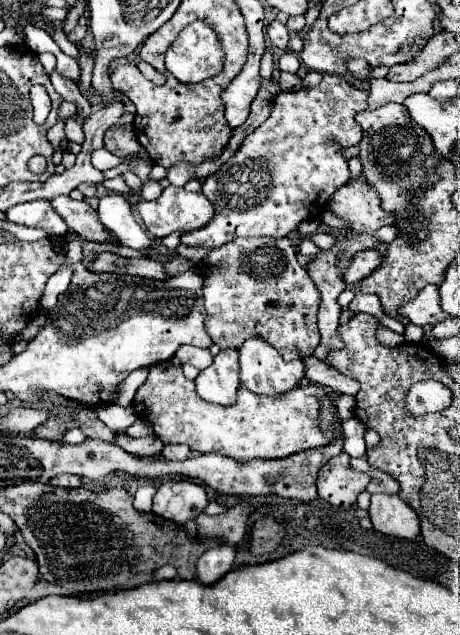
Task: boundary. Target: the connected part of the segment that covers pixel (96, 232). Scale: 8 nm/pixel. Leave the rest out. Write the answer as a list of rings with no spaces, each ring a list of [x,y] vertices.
[[[59,195],[49,203],[55,213],[63,217],[69,231],[79,233],[85,241],[109,241],[109,229],[99,221],[97,211],[87,201],[75,201],[69,195]]]

